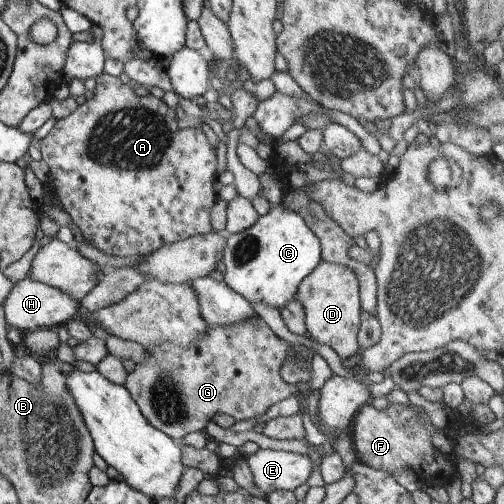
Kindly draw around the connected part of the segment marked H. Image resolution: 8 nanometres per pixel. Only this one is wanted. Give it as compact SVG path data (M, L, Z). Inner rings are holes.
M22 277L13 283L13 287L2 302L2 309L7 328L17 329L22 334L36 328L53 328L65 324L66 320L77 312L77 305L77 301L59 289L32 281L29 277Z

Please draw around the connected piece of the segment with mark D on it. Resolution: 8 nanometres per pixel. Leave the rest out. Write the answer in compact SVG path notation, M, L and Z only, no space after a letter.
M321 259L301 280L295 297L303 307L306 333L312 340L330 346L341 361L358 350L356 334L362 310L358 295L358 278L350 268Z

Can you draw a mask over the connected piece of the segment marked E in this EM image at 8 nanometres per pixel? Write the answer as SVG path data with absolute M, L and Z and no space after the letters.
M259 449L254 455L244 456L252 472L252 484L265 498L273 491L291 491L301 486L310 475L311 464L307 456L283 450Z

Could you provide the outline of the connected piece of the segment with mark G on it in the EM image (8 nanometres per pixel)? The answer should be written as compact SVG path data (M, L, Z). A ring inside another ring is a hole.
M259 318L257 321L250 319L249 321L244 321L243 323L236 325L208 326L204 336L199 341L196 341L196 344L193 347L180 347L176 344L164 342L157 347L147 349L146 351L148 352L148 356L146 359L136 363L135 369L126 376L125 382L122 385L127 389L127 392L135 401L135 404L138 406L139 412L142 413L143 418L153 428L156 428L159 432L166 434L169 438L172 438L176 443L178 443L186 434L205 431L204 428L207 421L211 420L215 413L226 414L233 418L234 421L246 421L247 419L253 419L254 417L263 415L266 410L273 407L276 402L279 402L280 400L283 400L283 398L287 398L295 393L298 389L298 385L285 383L279 375L279 368L281 368L281 364L283 364L287 358L286 354L288 352L288 348L289 345L285 341L273 335L273 332L269 327L267 327L262 320L259 320Z

